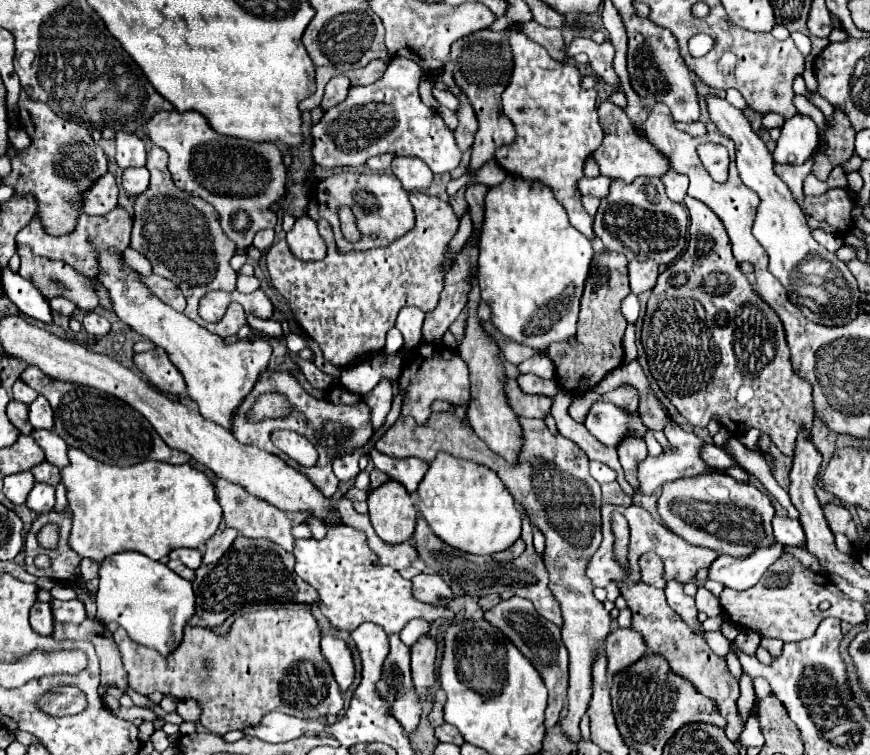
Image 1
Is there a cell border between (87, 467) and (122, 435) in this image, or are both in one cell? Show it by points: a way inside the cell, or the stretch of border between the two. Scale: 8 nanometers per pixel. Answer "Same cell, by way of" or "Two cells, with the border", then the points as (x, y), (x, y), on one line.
Two cells, with the border (69, 447), (79, 448), (81, 451), (86, 452), (88, 456), (104, 464), (121, 467), (130, 467), (147, 461), (165, 462), (173, 465), (189, 464)

